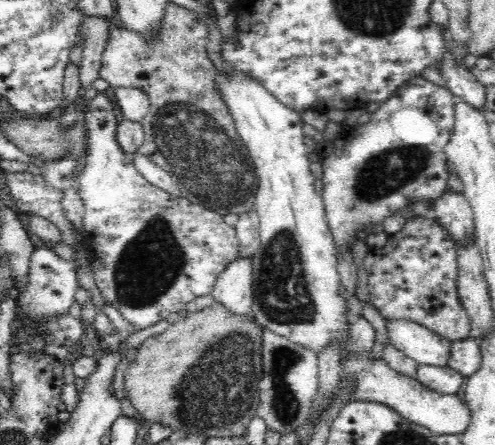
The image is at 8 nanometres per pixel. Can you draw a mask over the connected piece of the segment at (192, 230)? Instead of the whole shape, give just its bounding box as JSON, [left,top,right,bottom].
[78,92,240,330]

